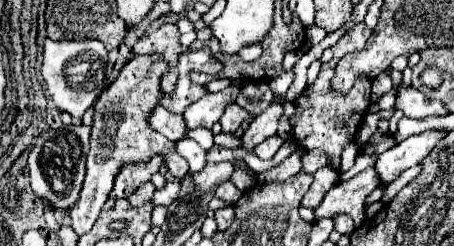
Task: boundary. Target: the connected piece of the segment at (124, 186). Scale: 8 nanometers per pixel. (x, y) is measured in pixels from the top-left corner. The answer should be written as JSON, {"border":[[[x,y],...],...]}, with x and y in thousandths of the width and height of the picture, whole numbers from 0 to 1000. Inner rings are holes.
{"border":[[[346,630],[333,638],[333,654],[324,663],[280,663],[262,687],[258,720],[253,720],[253,752],[249,752],[249,776],[244,776],[244,809],[258,809],[258,801],[284,801],[311,744],[328,736],[337,703],[350,695],[350,671],[355,671],[355,646],[346,646]]]}

